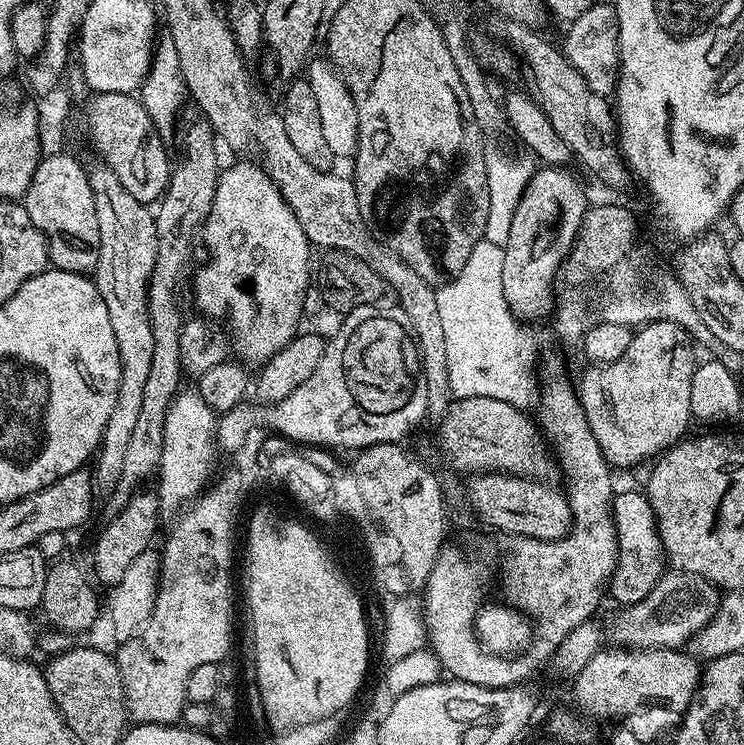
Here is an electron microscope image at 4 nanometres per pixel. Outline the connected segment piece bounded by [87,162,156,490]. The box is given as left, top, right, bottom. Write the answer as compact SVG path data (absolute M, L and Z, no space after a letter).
M103 162L97 165L97 168L87 169L90 190L94 194L94 210L98 214L98 262L94 279L102 302L106 302L106 314L110 314L110 326L114 326L114 338L118 342L120 389L114 410L110 410L110 422L106 422L106 430L94 456L94 480L99 487L101 484L105 490L111 490L119 482L122 466L126 462L126 446L130 446L130 434L134 434L134 425L138 423L138 410L142 410L142 390L146 390L150 358L154 358L154 334L148 317L148 280L152 277L156 261L156 218L149 205L138 202L138 198L134 198L134 194L130 194L130 190L118 182L118 174L114 174L112 168Z

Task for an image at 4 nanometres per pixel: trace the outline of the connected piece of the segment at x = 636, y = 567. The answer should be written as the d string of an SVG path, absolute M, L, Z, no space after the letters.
M621 491L615 497L612 514L616 530L617 562L616 571L610 577L610 584L612 583L612 596L617 600L617 605L627 606L646 598L646 594L660 579L662 556L658 551L651 525L646 524L646 518L632 493Z

